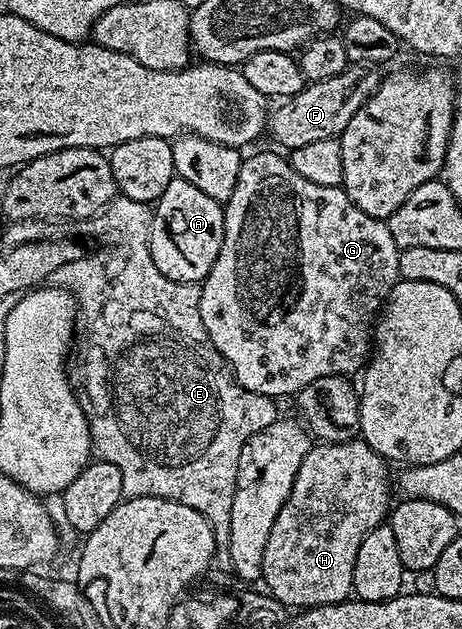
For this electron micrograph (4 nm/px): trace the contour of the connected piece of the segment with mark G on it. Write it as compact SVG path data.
M282 153L279 154L255 154L252 158L249 156L243 158L241 168L237 172L237 184L233 188L233 196L229 196L223 212L221 252L213 268L203 279L199 292L201 324L205 324L207 338L213 344L215 351L230 366L241 388L276 400L282 400L286 394L288 396L298 394L309 384L313 384L313 380L326 374L358 375L364 369L369 358L369 351L373 346L373 327L377 321L377 315L383 309L383 302L389 296L389 292L401 278L400 249L393 240L393 232L389 232L386 221L361 212L361 208L357 208L357 204L349 200L342 186L313 184L313 180L305 180L305 176L300 176L291 167L290 161Z

